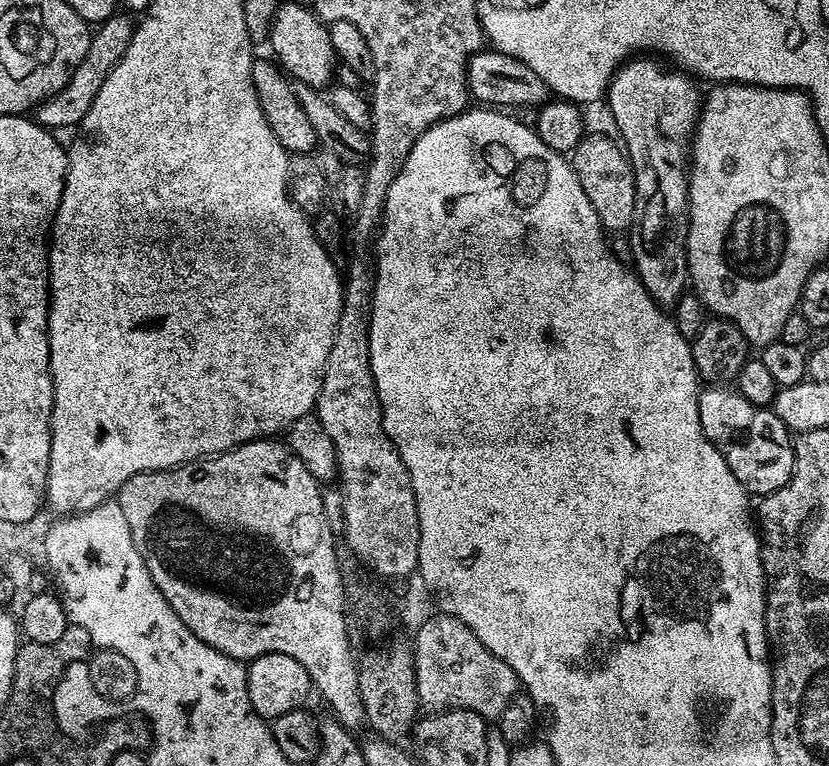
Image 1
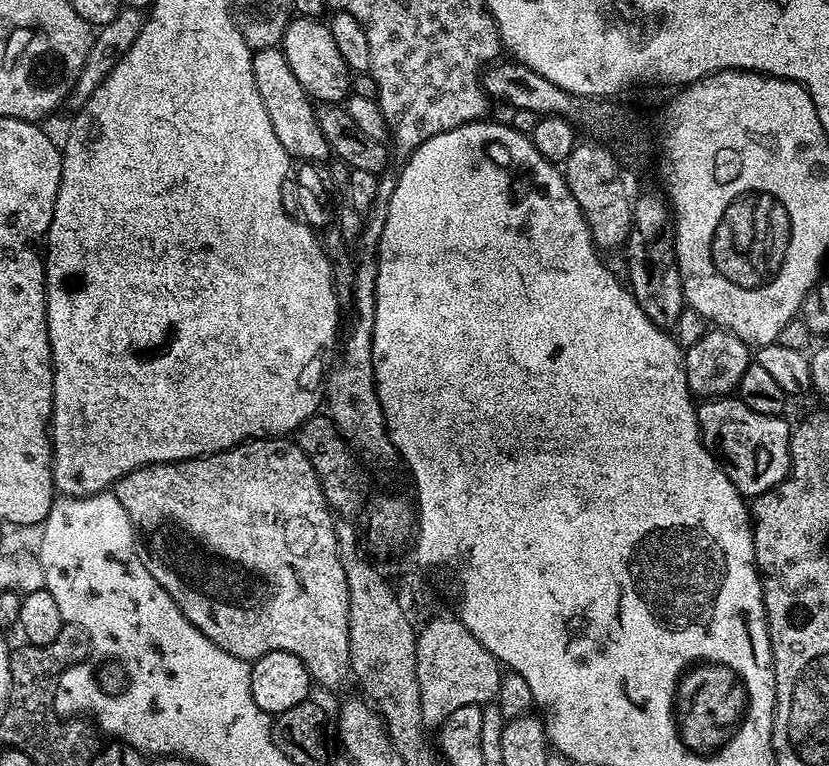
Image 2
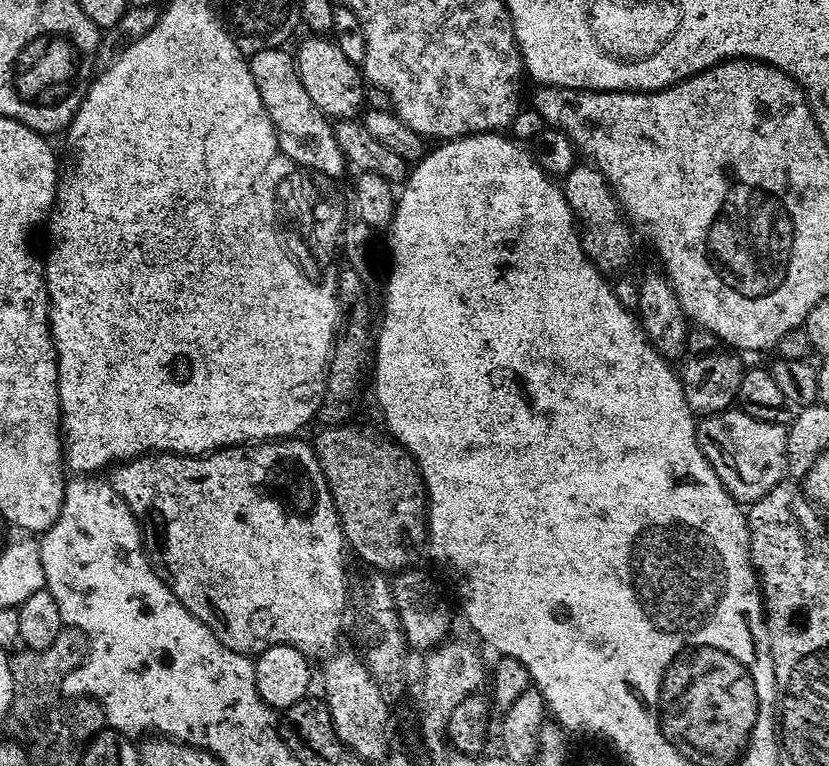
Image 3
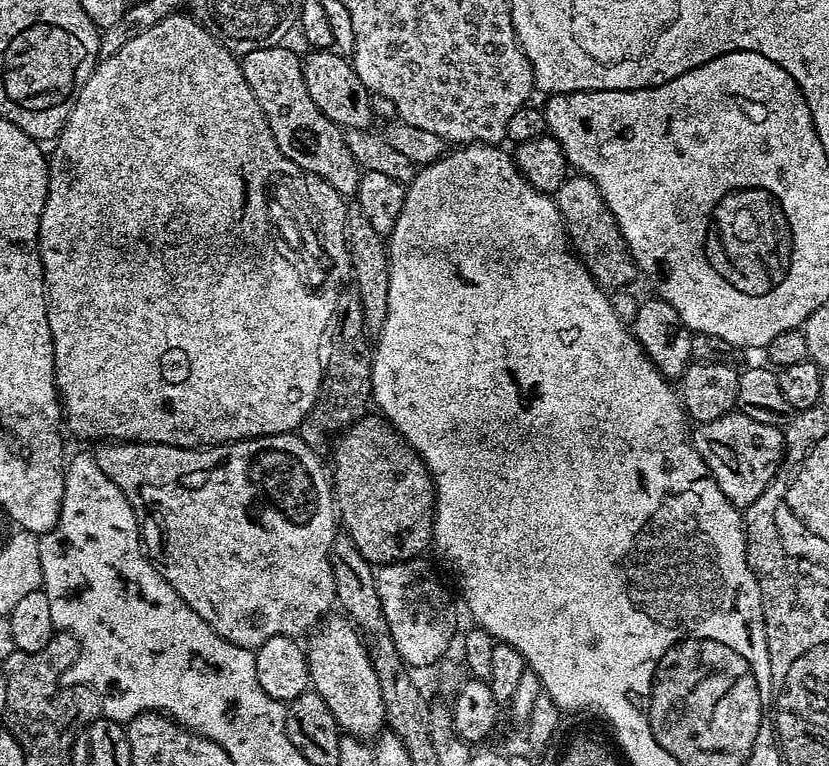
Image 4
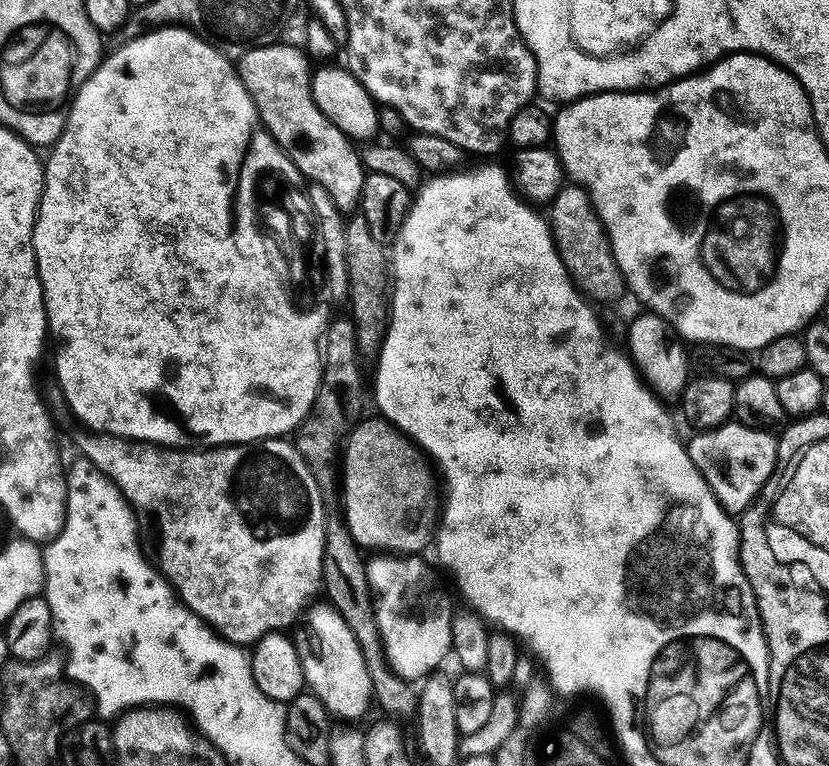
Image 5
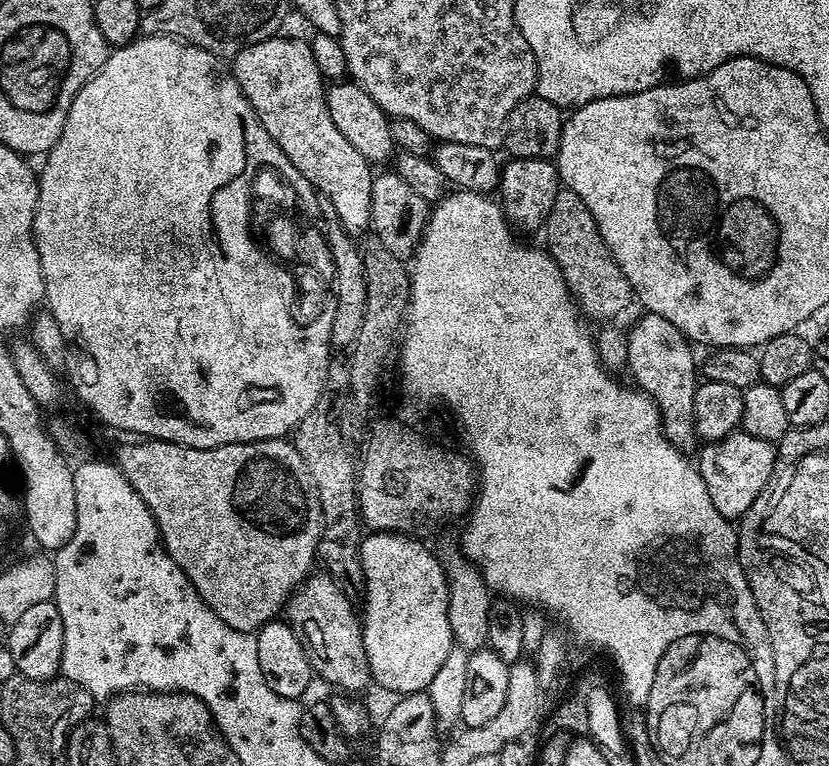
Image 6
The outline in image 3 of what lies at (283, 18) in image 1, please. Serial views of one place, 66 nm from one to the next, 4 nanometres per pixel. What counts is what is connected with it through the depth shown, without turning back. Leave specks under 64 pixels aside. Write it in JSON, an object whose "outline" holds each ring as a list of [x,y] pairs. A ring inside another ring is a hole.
{"outline":[[[308,34],[305,37],[305,40],[294,48],[294,59],[298,74],[302,78],[302,86],[306,86],[306,94],[310,94],[314,106],[318,106],[318,110],[329,118],[347,120],[355,117],[366,104],[366,81],[361,69],[352,64],[350,58],[342,54],[342,50],[338,50],[335,40],[320,34]]]}

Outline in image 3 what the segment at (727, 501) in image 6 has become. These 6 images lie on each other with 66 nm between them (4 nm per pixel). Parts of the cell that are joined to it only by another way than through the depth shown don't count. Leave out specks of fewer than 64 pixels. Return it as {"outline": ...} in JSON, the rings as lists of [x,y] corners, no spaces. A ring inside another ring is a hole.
{"outline":[[[733,406],[726,412],[703,417],[696,425],[696,440],[722,486],[741,505],[751,506],[780,483],[789,471],[788,434],[785,425],[759,420]]]}

